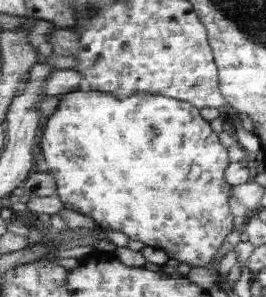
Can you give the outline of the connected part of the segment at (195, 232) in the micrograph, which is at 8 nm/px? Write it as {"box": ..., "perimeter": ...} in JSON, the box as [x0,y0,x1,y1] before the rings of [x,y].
{"box":[39,90,234,268],"perimeter":[[[76,90],[69,92],[60,99],[54,113],[44,120],[44,131],[39,141],[39,147],[46,161],[47,172],[55,176],[58,184],[57,194],[61,197],[66,209],[89,215],[95,227],[103,233],[111,230],[121,230],[130,240],[140,240],[148,246],[162,248],[170,258],[192,265],[192,268],[204,268],[212,265],[216,255],[222,250],[224,240],[234,231],[234,216],[230,212],[230,191],[233,187],[226,182],[226,170],[229,168],[230,156],[228,147],[218,138],[218,132],[212,128],[210,121],[204,120],[202,110],[191,102],[172,98],[168,95],[152,93],[136,93],[128,98],[118,98],[110,91]]]}

